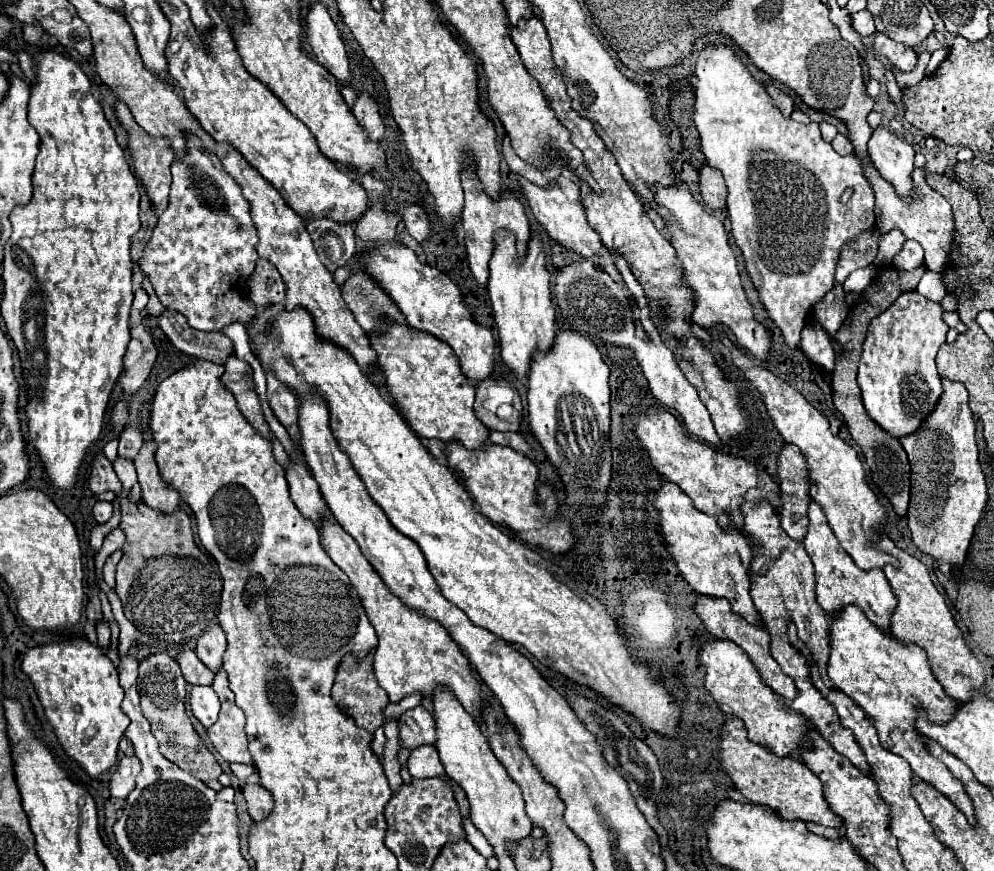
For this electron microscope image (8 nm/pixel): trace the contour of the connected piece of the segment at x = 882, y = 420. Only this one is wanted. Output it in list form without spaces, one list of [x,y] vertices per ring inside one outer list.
[[[909,291],[871,319],[859,359],[857,383],[863,393],[863,405],[893,437],[905,437],[923,423],[941,397],[941,377],[935,367],[937,349],[945,343],[947,323],[941,319],[943,307],[937,301]]]

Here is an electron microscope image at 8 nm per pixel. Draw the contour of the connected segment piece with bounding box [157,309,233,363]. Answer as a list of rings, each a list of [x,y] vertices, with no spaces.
[[[163,309],[157,321],[167,339],[187,355],[207,359],[213,363],[225,363],[229,355],[233,355],[233,341],[225,333],[197,331],[189,327],[187,319],[173,309]]]

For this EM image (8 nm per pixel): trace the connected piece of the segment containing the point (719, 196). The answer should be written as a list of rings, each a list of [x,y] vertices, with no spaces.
[[[703,165],[699,171],[699,187],[701,195],[707,207],[711,209],[725,209],[725,199],[727,199],[727,185],[719,169],[713,169],[709,165]]]

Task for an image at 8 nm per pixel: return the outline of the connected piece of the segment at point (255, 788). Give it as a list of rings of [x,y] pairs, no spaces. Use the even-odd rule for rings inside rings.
[[[257,781],[245,783],[243,795],[245,795],[245,801],[247,801],[247,811],[249,811],[253,821],[265,819],[265,815],[273,809],[273,797]]]

